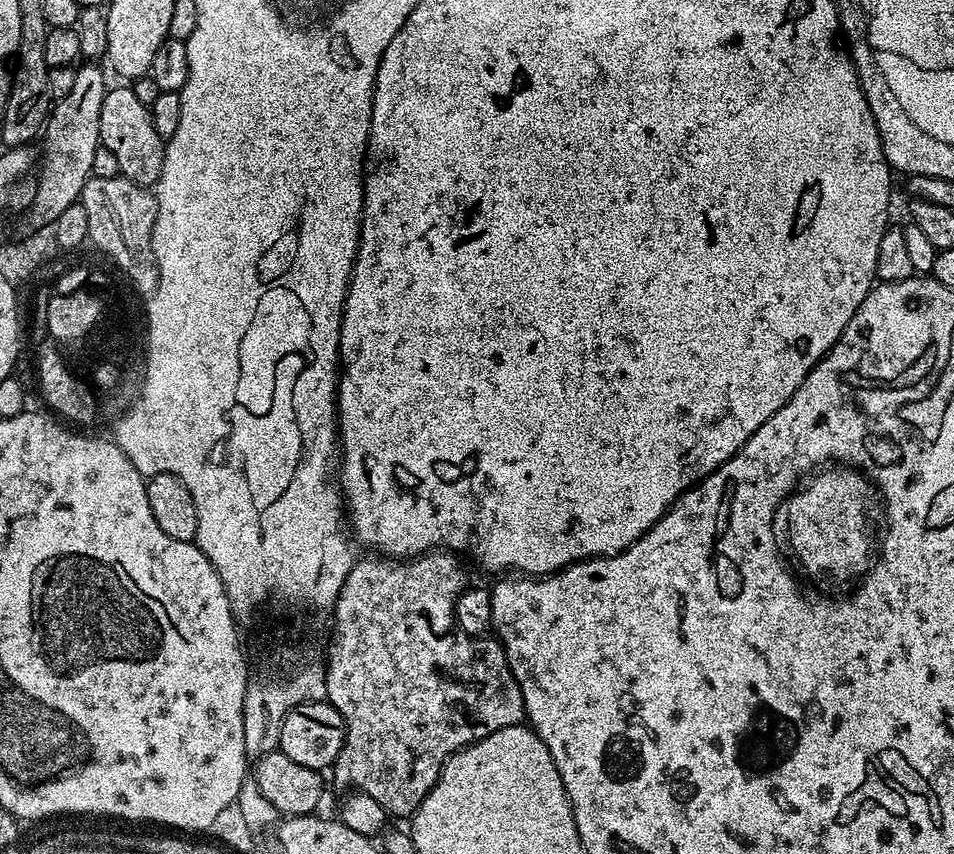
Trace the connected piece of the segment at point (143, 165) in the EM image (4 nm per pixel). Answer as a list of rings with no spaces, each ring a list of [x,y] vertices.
[[[130,86],[109,87],[102,98],[102,118],[98,118],[100,143],[118,162],[120,175],[130,182],[154,186],[162,174],[166,141],[154,130],[154,118],[149,105],[138,102],[138,94]]]

